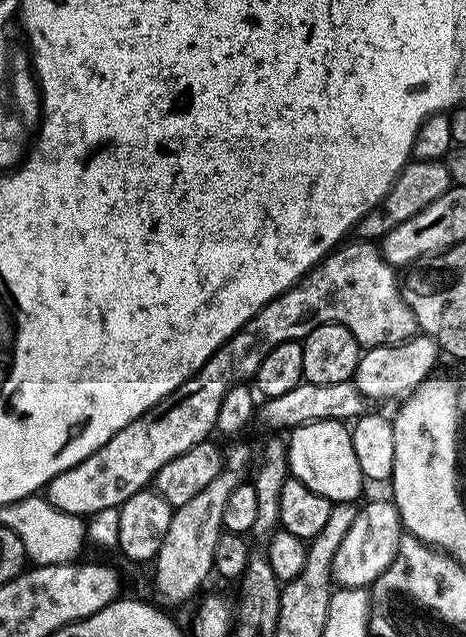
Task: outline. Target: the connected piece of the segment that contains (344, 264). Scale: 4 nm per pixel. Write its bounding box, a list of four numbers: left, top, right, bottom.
[45,241,417,517]

